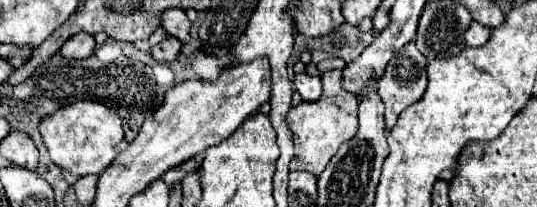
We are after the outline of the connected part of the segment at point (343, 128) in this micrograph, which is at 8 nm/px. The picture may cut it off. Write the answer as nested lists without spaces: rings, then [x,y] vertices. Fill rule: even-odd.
[[[331,70],[321,75],[323,93],[317,102],[301,102],[293,108],[289,108],[285,120],[289,130],[293,132],[293,144],[295,154],[291,158],[289,170],[307,170],[315,176],[323,172],[331,156],[339,150],[339,146],[347,140],[351,140],[359,128],[357,122],[357,110],[359,110],[359,96],[353,92],[347,92],[341,86],[343,72]]]

